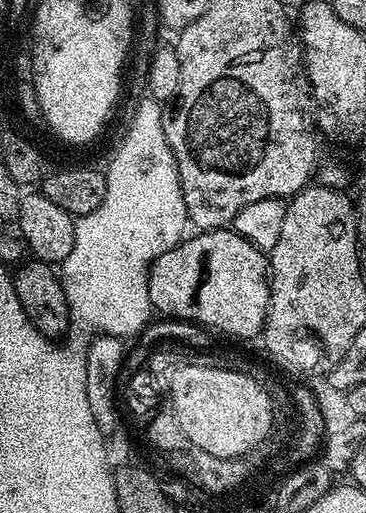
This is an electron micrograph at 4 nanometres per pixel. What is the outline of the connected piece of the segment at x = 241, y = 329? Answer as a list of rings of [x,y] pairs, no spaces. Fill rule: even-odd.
[[[232,228],[202,230],[194,235],[194,238],[186,237],[178,242],[175,248],[163,252],[163,256],[153,261],[149,270],[149,295],[154,311],[165,318],[182,318],[233,338],[253,338],[256,334],[258,337],[264,331],[269,311],[270,276],[266,251],[239,236]]]

